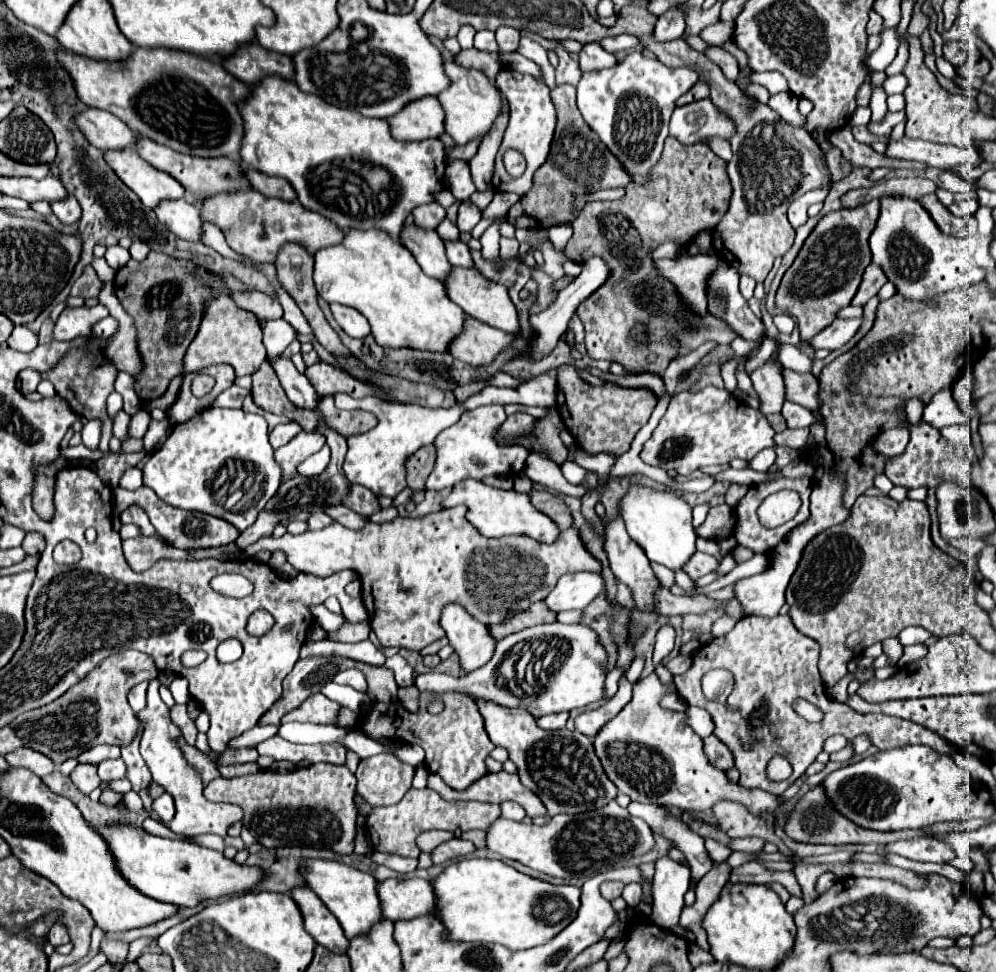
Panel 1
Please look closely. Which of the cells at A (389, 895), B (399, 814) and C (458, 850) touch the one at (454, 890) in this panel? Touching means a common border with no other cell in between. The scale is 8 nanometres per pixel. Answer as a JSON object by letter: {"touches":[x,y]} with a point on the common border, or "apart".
{"A":{"touches":[435,896]},"B":"apart","C":{"touches":[458,858]}}

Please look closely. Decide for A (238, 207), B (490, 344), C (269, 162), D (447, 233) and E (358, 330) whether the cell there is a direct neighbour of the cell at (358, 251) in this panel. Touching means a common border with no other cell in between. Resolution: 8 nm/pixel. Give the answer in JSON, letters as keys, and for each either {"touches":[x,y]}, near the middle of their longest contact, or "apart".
{"A":{"touches":[332,245]},"B":{"touches":[460,333]},"C":{"touches":[373,228]},"D":"apart","E":{"touches":[355,310]}}

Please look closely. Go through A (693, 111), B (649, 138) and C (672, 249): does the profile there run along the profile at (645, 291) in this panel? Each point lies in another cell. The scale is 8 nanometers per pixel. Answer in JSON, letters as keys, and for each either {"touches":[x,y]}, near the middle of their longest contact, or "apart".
{"A":{"touches":[685,144]},"B":{"touches":[653,167]},"C":{"touches":[661,243]}}

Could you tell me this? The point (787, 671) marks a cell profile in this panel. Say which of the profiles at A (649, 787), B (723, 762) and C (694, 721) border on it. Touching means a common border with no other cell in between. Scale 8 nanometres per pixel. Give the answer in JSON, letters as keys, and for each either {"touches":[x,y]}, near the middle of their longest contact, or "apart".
{"A":{"touches":[761,788]},"B":{"touches":[727,746]},"C":{"touches":[708,713]}}

